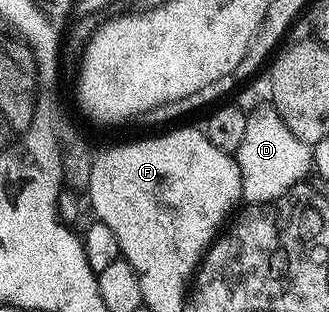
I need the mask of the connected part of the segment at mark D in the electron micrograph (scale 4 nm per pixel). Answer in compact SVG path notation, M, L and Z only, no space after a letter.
M271 103L256 105L247 110L246 135L234 150L236 166L242 179L242 197L245 202L259 203L278 199L287 189L303 182L304 175L313 168L312 149L282 123L282 115Z

